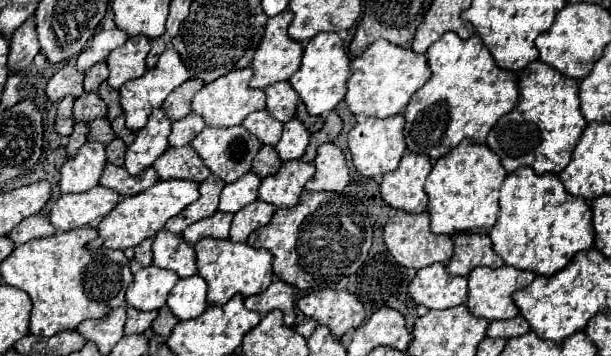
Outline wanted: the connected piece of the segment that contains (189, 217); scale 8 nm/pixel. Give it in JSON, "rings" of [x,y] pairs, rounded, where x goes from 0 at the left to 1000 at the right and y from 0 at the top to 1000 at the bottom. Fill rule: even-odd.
{"rings":[[[345,489],[339,506],[332,506],[326,517],[326,562],[309,573],[309,584],[303,584],[283,618],[273,618],[270,646],[283,652],[283,657],[296,657],[309,629],[319,629],[319,624],[345,607],[355,590],[358,545],[362,545],[365,522],[368,522],[368,511],[352,489]]]}

